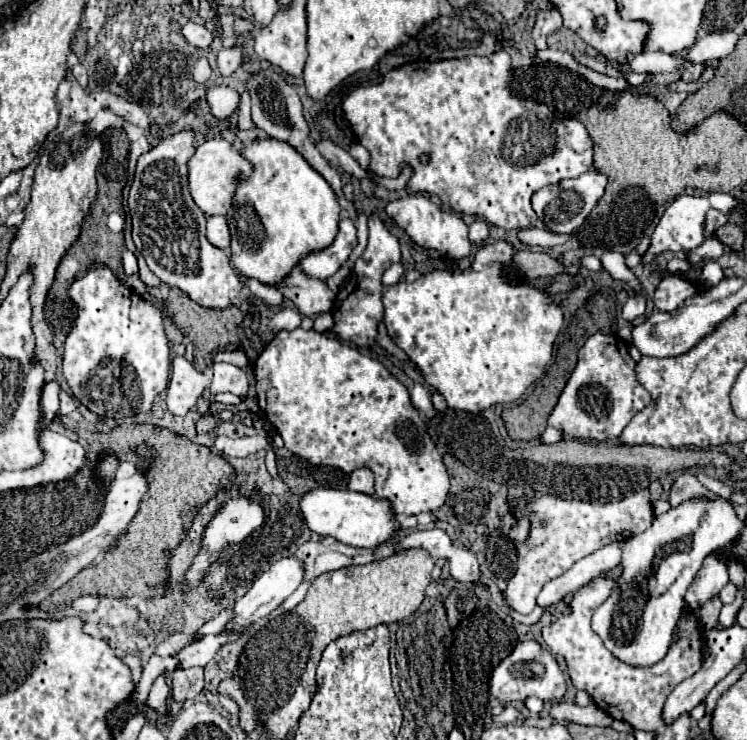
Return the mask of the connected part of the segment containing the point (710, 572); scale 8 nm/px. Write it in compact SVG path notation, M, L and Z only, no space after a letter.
M708 556L700 568L700 574L694 578L692 586L686 592L684 606L692 612L698 612L720 588L728 582L728 568L726 562L718 556Z

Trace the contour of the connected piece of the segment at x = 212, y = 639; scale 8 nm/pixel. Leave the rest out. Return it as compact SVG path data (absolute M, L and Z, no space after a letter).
M212 634L212 636L204 636L202 640L196 640L188 646L184 646L174 658L178 660L178 668L192 668L192 666L206 666L208 662L212 662L220 650L220 640L222 634Z

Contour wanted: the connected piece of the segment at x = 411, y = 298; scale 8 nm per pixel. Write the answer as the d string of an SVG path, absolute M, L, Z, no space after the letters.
M506 240L484 244L466 272L434 270L412 284L400 280L384 290L384 324L388 334L422 370L426 382L444 394L450 408L478 414L498 402L514 402L544 374L544 366L552 358L552 346L564 322L562 310L558 304L550 304L544 292L506 280L502 262L510 262L512 256L514 250Z

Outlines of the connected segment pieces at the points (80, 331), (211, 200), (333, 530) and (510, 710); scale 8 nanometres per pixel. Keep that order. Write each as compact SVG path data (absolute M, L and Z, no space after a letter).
M90 268L70 286L70 298L78 306L78 318L64 342L64 378L72 388L74 398L88 410L106 418L130 418L138 412L148 412L154 398L166 390L170 376L170 350L162 326L162 314L156 306L142 300L134 290L120 284L110 268Z
M214 138L202 142L194 156L190 158L188 166L188 180L190 180L190 192L194 202L202 208L204 214L226 214L232 206L232 198L236 192L236 186L242 178L248 178L252 172L252 164L242 156L242 152L224 138Z
M316 488L302 498L300 510L312 532L316 532L320 536L332 536L338 542L354 546L354 548L370 548L372 550L376 546L388 542L398 530L394 510L388 500L352 492L352 490Z
M506 706L502 714L492 716L494 724L512 724L512 722L516 722L516 718L518 718L518 708L520 708L520 706Z

